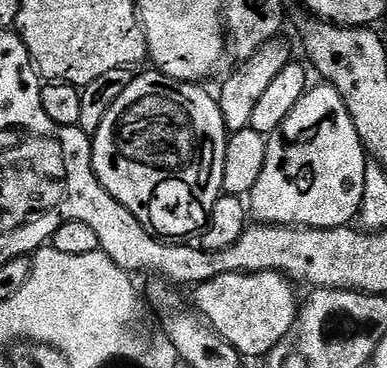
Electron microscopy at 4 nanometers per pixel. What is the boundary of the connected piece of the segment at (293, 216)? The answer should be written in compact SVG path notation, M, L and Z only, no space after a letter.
M320 82L317 85L317 88L316 85L309 87L304 97L298 102L298 106L294 106L294 110L290 110L290 118L286 118L286 122L282 122L282 126L278 126L278 130L274 130L271 136L267 137L266 166L262 166L262 174L250 193L250 212L259 223L275 224L282 228L342 228L351 225L359 217L360 207L364 201L364 183L370 157L364 151L364 143L358 138L358 130L346 110L346 102L342 102L342 98L338 94L338 90L334 90L332 85L327 82Z

